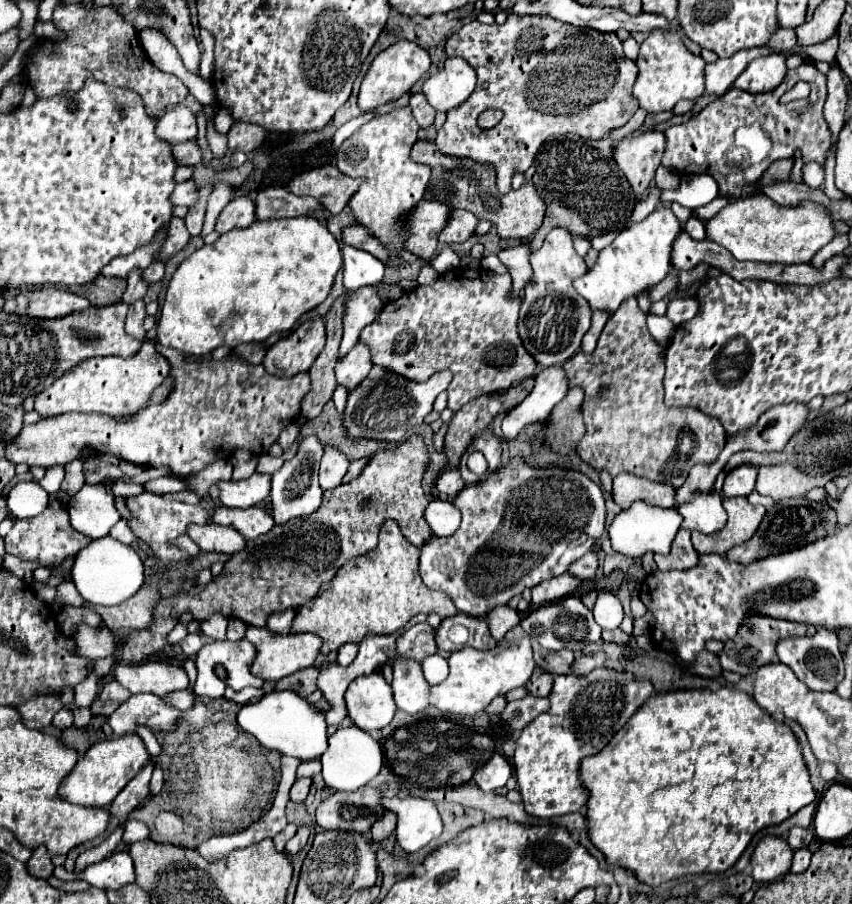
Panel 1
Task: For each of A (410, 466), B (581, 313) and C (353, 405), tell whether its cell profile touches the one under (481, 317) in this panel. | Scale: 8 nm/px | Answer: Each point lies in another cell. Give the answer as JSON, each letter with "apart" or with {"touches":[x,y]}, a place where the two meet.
{"A":"apart","B":{"touches":[520,336]},"C":{"touches":[417,381]}}

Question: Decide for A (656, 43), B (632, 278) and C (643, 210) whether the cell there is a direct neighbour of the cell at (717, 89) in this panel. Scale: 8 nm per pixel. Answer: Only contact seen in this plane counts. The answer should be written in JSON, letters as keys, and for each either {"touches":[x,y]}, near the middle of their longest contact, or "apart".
{"A":{"touches":[703,77]},"B":"apart","C":"apart"}

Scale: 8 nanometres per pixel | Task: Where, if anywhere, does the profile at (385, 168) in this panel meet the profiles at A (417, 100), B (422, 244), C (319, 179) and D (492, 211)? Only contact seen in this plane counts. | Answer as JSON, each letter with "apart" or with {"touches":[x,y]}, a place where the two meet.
{"A":{"touches":[414,117]},"B":{"touches":[406,221]},"C":{"touches":[349,176]},"D":{"touches":[421,163]}}

